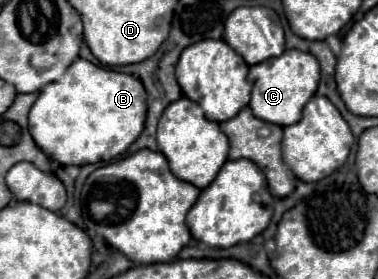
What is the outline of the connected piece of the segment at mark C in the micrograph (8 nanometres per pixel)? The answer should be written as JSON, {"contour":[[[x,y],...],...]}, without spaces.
{"contour":[[[285,50],[277,58],[269,58],[267,62],[251,66],[247,80],[253,82],[253,92],[251,92],[251,102],[249,102],[253,114],[277,126],[289,126],[289,124],[299,122],[303,106],[309,102],[309,98],[317,90],[319,62],[309,52]]]}

